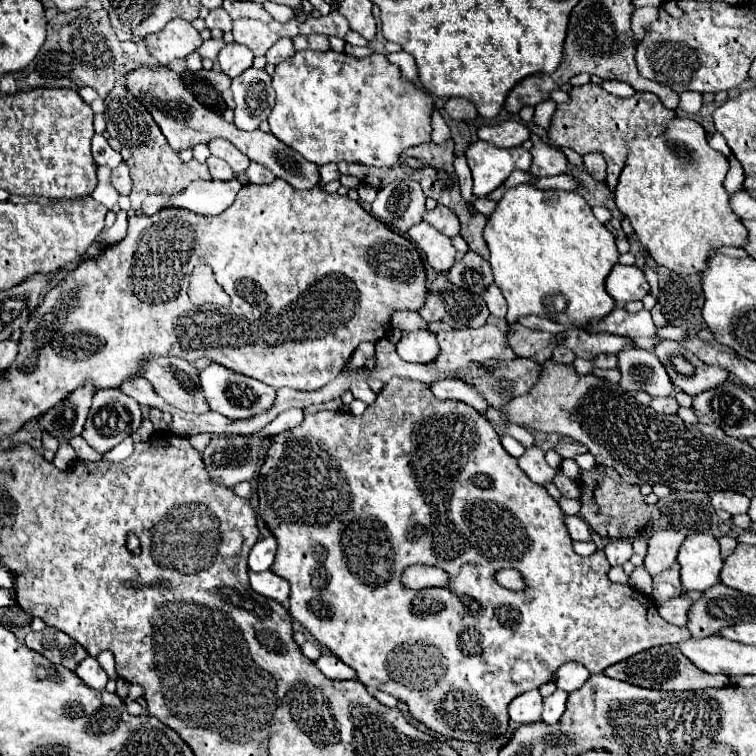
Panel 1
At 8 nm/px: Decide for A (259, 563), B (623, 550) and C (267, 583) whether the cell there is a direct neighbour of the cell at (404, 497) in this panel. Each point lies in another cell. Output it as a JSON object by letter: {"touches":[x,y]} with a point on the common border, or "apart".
{"A":{"touches":[276,550]},"B":{"touches":[607,558]},"C":{"touches":[285,579]}}

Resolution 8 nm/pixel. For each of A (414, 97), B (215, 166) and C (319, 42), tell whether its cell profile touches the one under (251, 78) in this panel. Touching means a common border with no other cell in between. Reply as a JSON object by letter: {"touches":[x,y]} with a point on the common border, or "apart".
{"A":{"touches":[274,97]},"B":"apart","C":"apart"}

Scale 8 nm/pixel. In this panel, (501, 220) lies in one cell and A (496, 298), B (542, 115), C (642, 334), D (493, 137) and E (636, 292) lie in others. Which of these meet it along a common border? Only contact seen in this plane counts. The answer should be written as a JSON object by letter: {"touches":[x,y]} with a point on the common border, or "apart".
{"A":{"touches":[503,297]},"B":"apart","C":{"touches":[603,318]},"D":"apart","E":{"touches":[607,290]}}

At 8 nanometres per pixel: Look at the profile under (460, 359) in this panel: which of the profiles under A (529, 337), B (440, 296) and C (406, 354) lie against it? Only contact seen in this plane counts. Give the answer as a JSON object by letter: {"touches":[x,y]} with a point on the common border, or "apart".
{"A":{"touches":[509,344]},"B":{"touches":[468,328]},"C":{"touches":[438,347]}}

